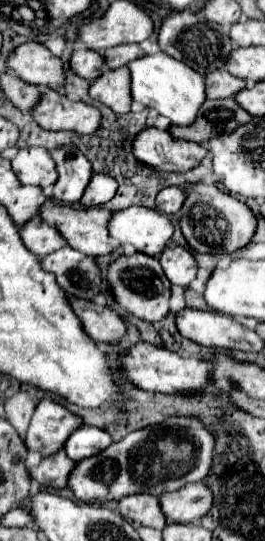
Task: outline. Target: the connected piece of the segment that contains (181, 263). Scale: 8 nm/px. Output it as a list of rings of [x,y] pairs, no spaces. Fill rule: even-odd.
[[[166,246],[166,250],[162,250],[162,254],[160,254],[160,264],[162,264],[166,278],[172,284],[188,286],[196,278],[198,266],[196,266],[192,252],[186,250],[186,248]]]

